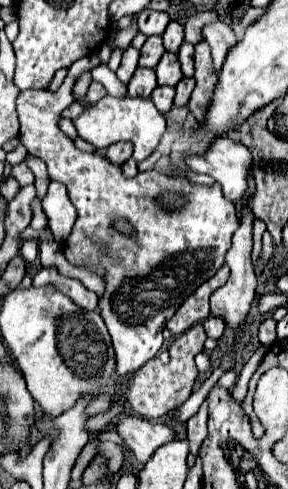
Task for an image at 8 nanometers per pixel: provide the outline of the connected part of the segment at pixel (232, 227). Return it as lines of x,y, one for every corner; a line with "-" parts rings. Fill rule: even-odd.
95,54
85,56
77,60
65,78
65,82
59,86
57,92
49,90
25,90
17,98
17,112
21,122
21,144
25,144
27,152
31,156
41,158
47,164
47,172
51,180
59,180
67,186
69,200
77,208
77,220
69,234
69,238
63,244
63,254
73,266
103,266
105,268
105,294
99,298
99,312
105,320
105,326
111,334
115,356
117,356
117,374
127,376
139,370
145,362
149,362
163,346
163,336
157,336
165,322
173,318
181,302
187,300
189,294
193,294
199,284
207,282
221,266
225,252
229,250
231,236
237,230
237,210
235,204
229,202
221,186
217,182
213,186
199,186
191,184
183,178
167,178
159,174
157,170
139,172
135,178
125,178
121,172
121,166
111,164
107,158
99,154
87,154
83,150
77,150
75,144
59,130
59,114
73,104
71,88
75,80
85,70
93,70
99,62
-
163,192
175,192
185,198
185,204
177,210
165,208
159,200
-
115,220
127,220
133,226
133,236
123,234
115,228

